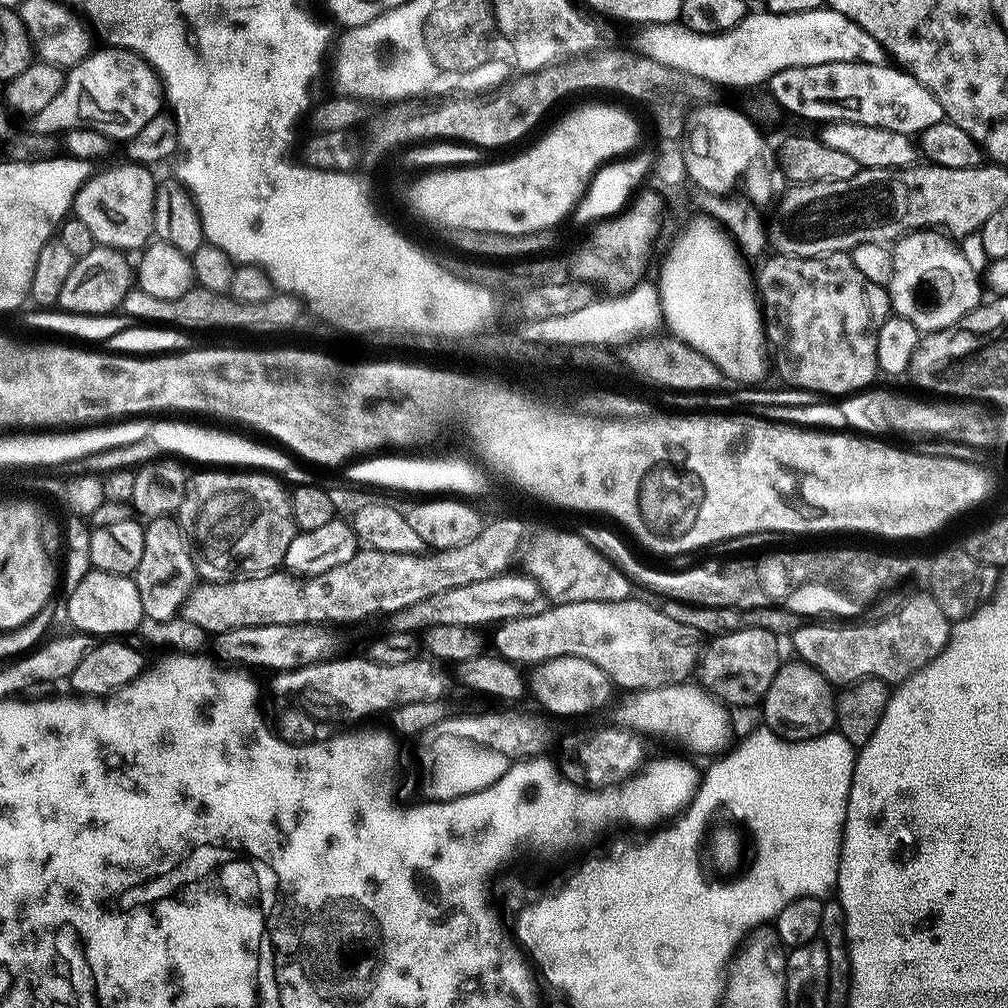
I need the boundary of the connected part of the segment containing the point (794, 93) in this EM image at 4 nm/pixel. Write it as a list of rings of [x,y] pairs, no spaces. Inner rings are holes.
[[[826,62],[822,66],[794,66],[790,70],[778,70],[778,74],[774,74],[770,79],[768,79],[766,88],[770,95],[772,95],[774,99],[776,99],[780,103],[781,109],[783,109],[785,113],[793,112],[794,115],[801,116],[801,118],[804,120],[820,120],[819,122],[835,122],[838,120],[845,120],[846,122],[850,122],[851,124],[861,124],[862,126],[878,126],[882,130],[894,130],[895,132],[901,132],[902,134],[906,134],[907,136],[915,137],[917,134],[925,132],[930,126],[934,126],[939,120],[945,119],[944,110],[938,102],[938,98],[934,96],[931,90],[926,86],[922,86],[922,82],[918,82],[918,78],[914,78],[910,71],[905,70],[900,66],[894,66],[896,68],[891,68],[890,64],[891,63],[888,62],[885,62],[883,64],[859,64],[858,62]]]

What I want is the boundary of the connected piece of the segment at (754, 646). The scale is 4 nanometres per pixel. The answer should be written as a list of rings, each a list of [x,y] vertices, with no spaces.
[[[740,628],[736,632],[713,637],[709,644],[703,649],[694,672],[699,687],[731,707],[757,705],[769,689],[782,660],[778,656],[778,638],[770,631]]]

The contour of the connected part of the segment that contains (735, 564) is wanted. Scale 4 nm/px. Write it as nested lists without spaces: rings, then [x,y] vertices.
[[[584,524],[578,528],[578,533],[598,554],[604,555],[631,581],[635,576],[644,576],[644,580],[648,580],[648,588],[674,600],[687,600],[690,604],[723,608],[775,608],[787,605],[795,590],[806,583],[806,578],[799,569],[788,565],[788,552],[784,550],[777,551],[777,556],[764,556],[761,560],[756,554],[730,558],[734,560],[724,560],[721,564],[716,560],[708,560],[701,568],[676,570],[676,580],[664,580],[664,576],[656,576],[659,567],[654,566],[651,572],[648,572],[653,566],[651,563],[646,562],[642,568],[636,568],[637,562],[642,559],[641,553],[627,539],[624,541],[615,527],[604,524]]]

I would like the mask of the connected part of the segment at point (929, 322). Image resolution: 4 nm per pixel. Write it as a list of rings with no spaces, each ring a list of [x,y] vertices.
[[[921,230],[918,232],[909,232],[907,236],[903,236],[900,240],[895,241],[894,247],[892,248],[892,257],[894,258],[894,278],[890,278],[890,282],[886,286],[890,297],[890,308],[895,315],[906,318],[910,322],[914,322],[914,326],[922,334],[929,332],[937,332],[942,330],[946,326],[954,326],[960,319],[966,314],[970,314],[974,309],[979,308],[982,303],[982,297],[980,297],[980,284],[982,288],[982,280],[976,277],[976,268],[955,248],[952,244],[953,241],[949,239],[943,231],[940,230]]]

